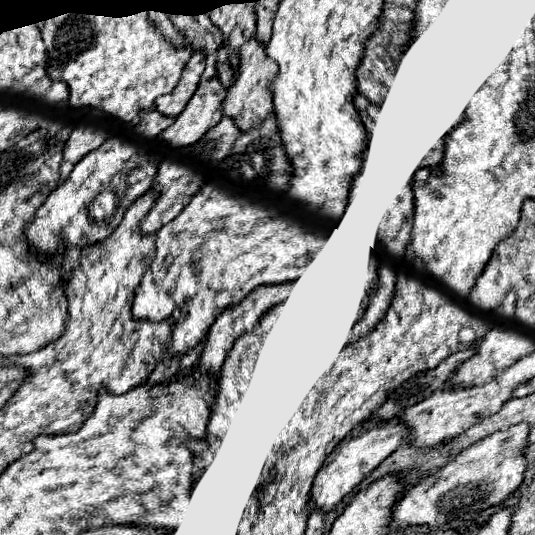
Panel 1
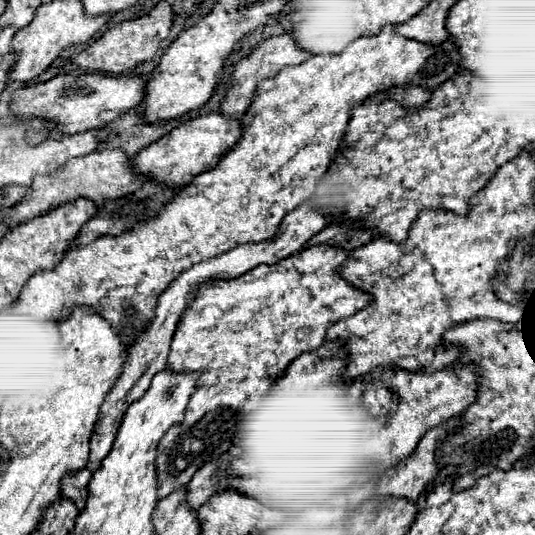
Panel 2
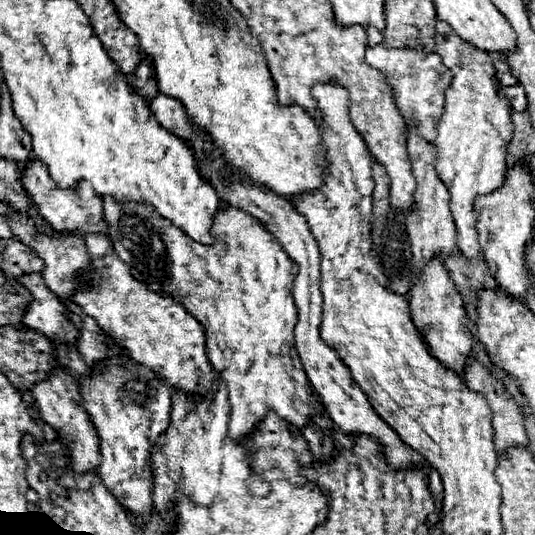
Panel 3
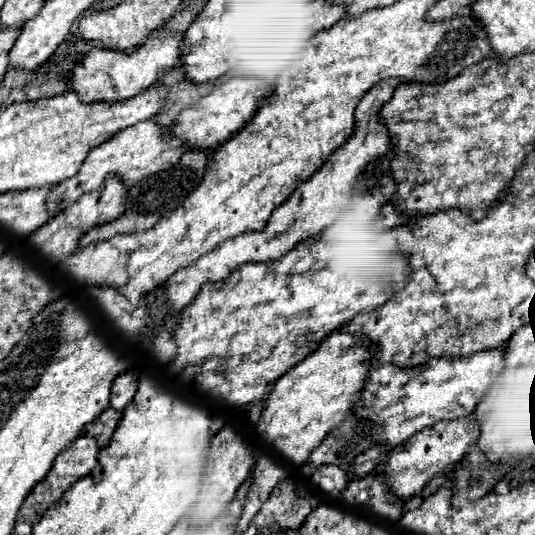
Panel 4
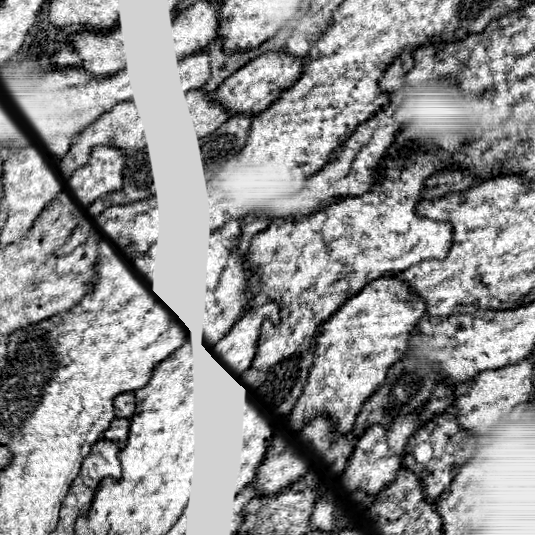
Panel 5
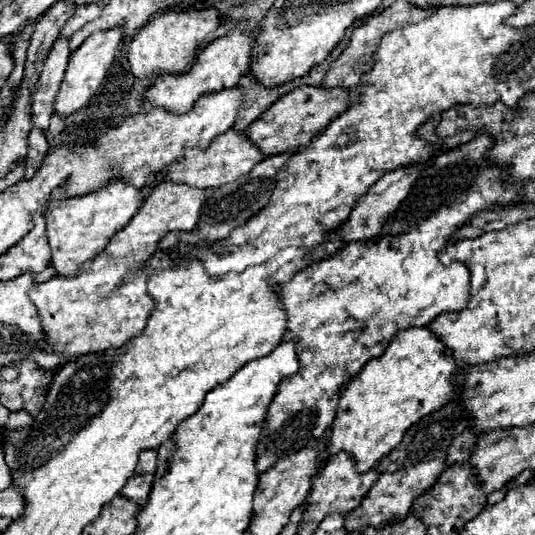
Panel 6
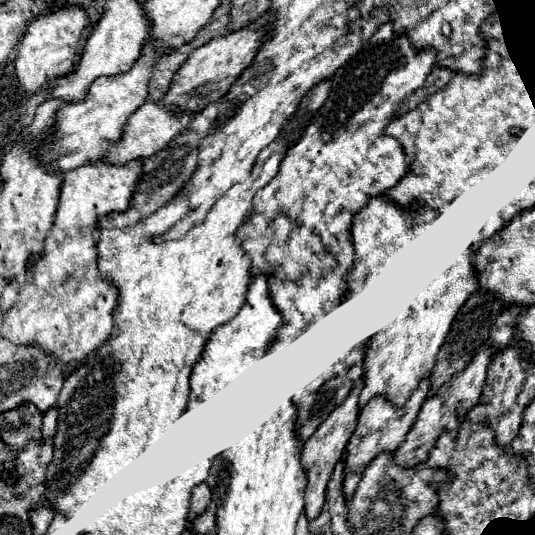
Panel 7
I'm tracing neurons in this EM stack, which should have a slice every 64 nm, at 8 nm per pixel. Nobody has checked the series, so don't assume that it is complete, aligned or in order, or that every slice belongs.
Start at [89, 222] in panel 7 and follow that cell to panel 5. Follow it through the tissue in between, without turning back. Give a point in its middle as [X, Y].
[21, 285]

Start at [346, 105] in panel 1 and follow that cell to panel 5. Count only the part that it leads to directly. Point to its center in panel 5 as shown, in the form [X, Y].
[173, 439]

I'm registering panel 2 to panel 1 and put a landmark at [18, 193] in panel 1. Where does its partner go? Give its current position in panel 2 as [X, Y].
[470, 431]

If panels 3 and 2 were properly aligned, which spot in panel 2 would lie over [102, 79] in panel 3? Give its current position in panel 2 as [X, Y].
[90, 530]

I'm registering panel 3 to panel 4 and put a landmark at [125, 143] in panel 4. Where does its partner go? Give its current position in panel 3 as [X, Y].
[444, 231]

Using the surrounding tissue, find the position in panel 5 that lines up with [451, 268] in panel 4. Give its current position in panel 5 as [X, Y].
[489, 242]

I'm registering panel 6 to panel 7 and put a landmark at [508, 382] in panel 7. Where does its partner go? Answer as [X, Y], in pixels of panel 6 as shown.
[463, 485]

